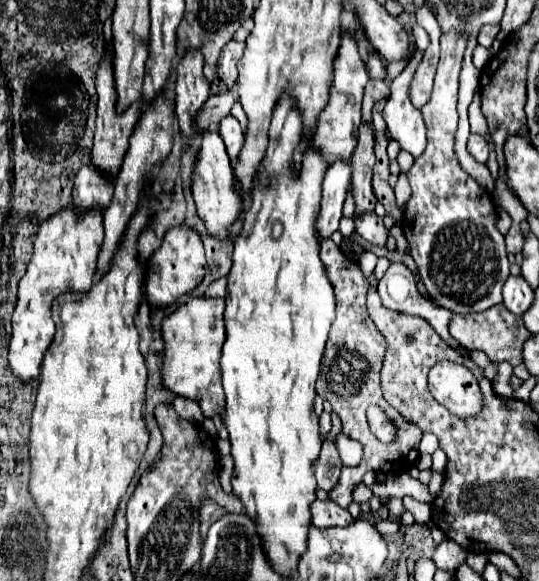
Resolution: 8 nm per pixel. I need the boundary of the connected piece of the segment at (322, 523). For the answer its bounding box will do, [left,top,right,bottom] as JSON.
[311,500,351,528]

